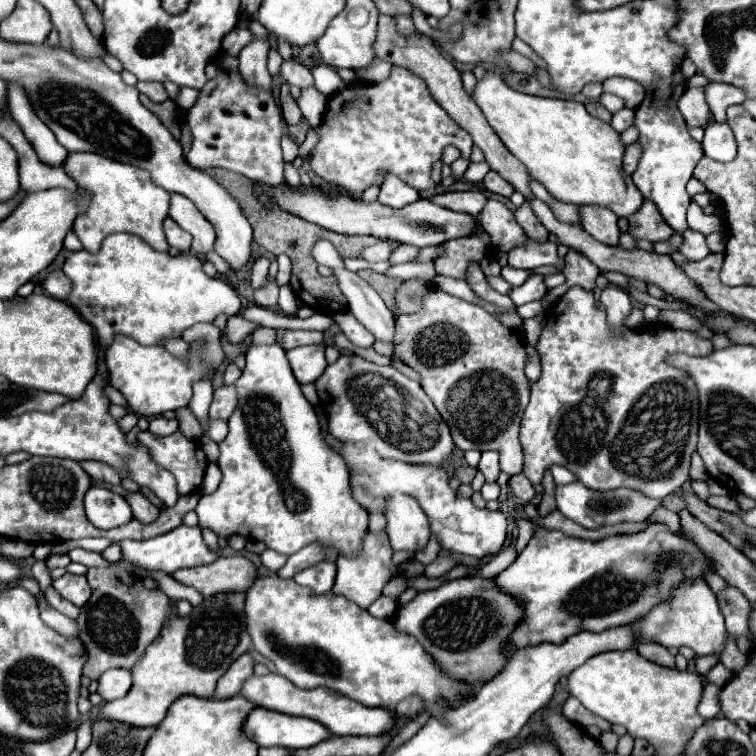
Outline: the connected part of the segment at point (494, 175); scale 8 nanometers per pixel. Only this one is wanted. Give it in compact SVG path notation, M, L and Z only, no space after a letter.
M490 170L486 176L484 176L484 186L488 192L494 192L494 194L500 194L500 196L510 196L514 192L514 186L504 180L498 172Z

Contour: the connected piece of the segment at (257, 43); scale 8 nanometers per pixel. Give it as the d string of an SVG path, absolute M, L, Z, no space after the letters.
M252 18L248 24L248 30L252 32L252 42L248 46L244 46L238 54L238 70L242 74L242 78L250 84L256 84L260 88L270 88L272 86L272 76L268 74L266 68L266 60L268 60L268 50L270 50L270 42L268 42L268 32L266 28L262 28L262 24Z

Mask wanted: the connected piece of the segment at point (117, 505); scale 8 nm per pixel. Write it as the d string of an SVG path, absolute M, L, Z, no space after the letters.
M92 486L84 496L88 520L102 530L118 528L132 520L130 504L116 492L100 486Z

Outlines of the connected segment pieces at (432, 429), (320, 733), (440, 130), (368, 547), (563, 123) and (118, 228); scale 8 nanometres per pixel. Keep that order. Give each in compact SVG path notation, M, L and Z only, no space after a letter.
M342 354L334 364L328 364L324 374L314 382L320 396L322 408L328 416L330 434L346 444L372 446L382 458L402 460L406 464L422 466L440 466L444 458L450 456L454 442L448 430L448 424L442 420L432 400L426 396L422 386L408 376L400 374L394 366L378 366L364 360L358 354Z
M254 708L244 720L242 730L258 746L282 746L288 750L310 748L330 736L330 730L316 720L266 708Z
M394 66L390 78L384 82L356 82L344 92L334 94L328 102L324 120L316 130L320 142L310 156L312 170L324 182L342 188L356 198L360 198L370 184L382 182L382 178L378 178L378 170L382 168L402 178L418 192L424 192L434 186L430 170L432 162L440 160L444 146L454 144L466 160L472 150L470 134L434 102L426 82L400 66Z
M368 530L366 540L362 540L362 552L358 552L358 556L338 556L338 560L336 560L338 574L336 574L332 592L352 600L360 608L368 608L376 598L380 598L386 582L390 582L394 578L394 574L398 572L398 566L392 562L392 554L394 554L394 550L390 548L390 540L388 540L386 532Z
M486 72L476 84L474 102L480 106L504 146L560 202L604 206L620 218L630 218L642 206L644 198L640 190L622 168L626 146L620 134L610 124L590 116L584 104L576 100L520 94L508 88L496 72Z
M94 152L68 154L64 170L78 184L78 190L90 196L90 204L86 212L82 212L78 220L74 220L74 228L72 228L80 238L84 250L88 250L90 254L98 252L98 248L102 246L102 240L116 232L136 234L142 240L146 240L144 232L140 230L146 230L148 234L152 234L152 240L146 240L146 242L154 250L160 250L160 252L168 250L168 242L162 232L162 222L168 216L170 194L158 188L150 180L148 172L144 172L142 168L134 168L132 164L118 164L118 160L96 156Z

